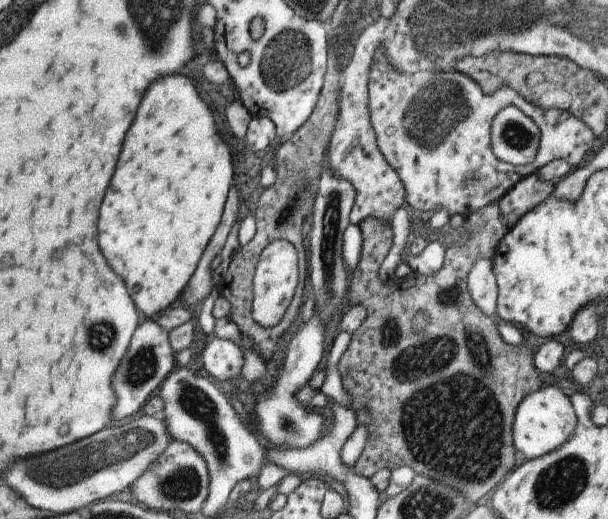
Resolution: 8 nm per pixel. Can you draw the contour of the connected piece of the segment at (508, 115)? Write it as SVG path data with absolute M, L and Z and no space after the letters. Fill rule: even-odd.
M515 106L499 111L491 124L491 147L499 161L527 165L539 149L539 128Z

